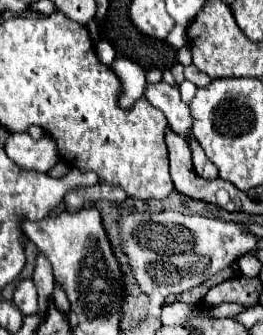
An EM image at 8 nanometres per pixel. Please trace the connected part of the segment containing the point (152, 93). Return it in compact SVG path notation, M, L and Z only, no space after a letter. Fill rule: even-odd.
M159 81L153 85L145 83L143 95L151 101L151 105L163 111L171 129L175 129L175 133L187 139L187 135L191 133L191 115L189 115L189 107L181 101L179 89L167 85L165 81Z

